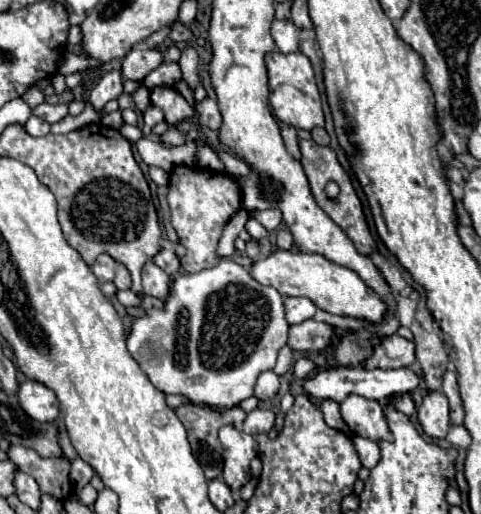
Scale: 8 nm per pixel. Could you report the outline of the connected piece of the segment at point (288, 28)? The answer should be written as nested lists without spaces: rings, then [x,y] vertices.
[[[291,19],[273,21],[273,25],[271,25],[271,35],[281,53],[293,53],[299,49],[299,33],[301,31],[293,25]]]

